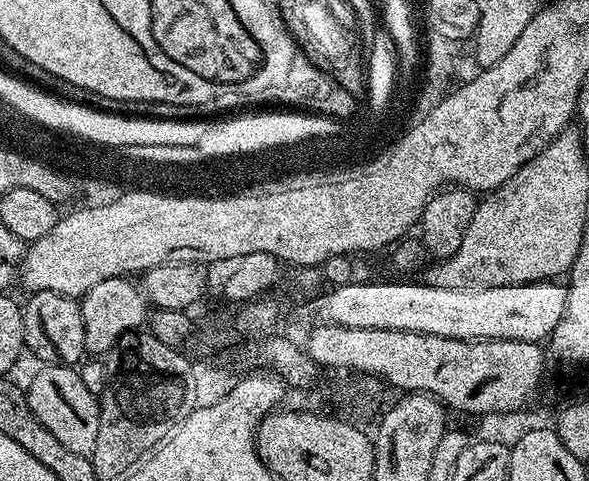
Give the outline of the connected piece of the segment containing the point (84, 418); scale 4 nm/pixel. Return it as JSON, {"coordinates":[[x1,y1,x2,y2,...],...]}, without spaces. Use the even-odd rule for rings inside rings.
{"coordinates":[[45,364,42,370,30,380,27,385,31,412,59,440,71,448,71,452,79,452,84,458,92,456,95,452,95,440,99,437,99,412,101,404,98,395,87,392,80,373,74,367,64,364]]}

